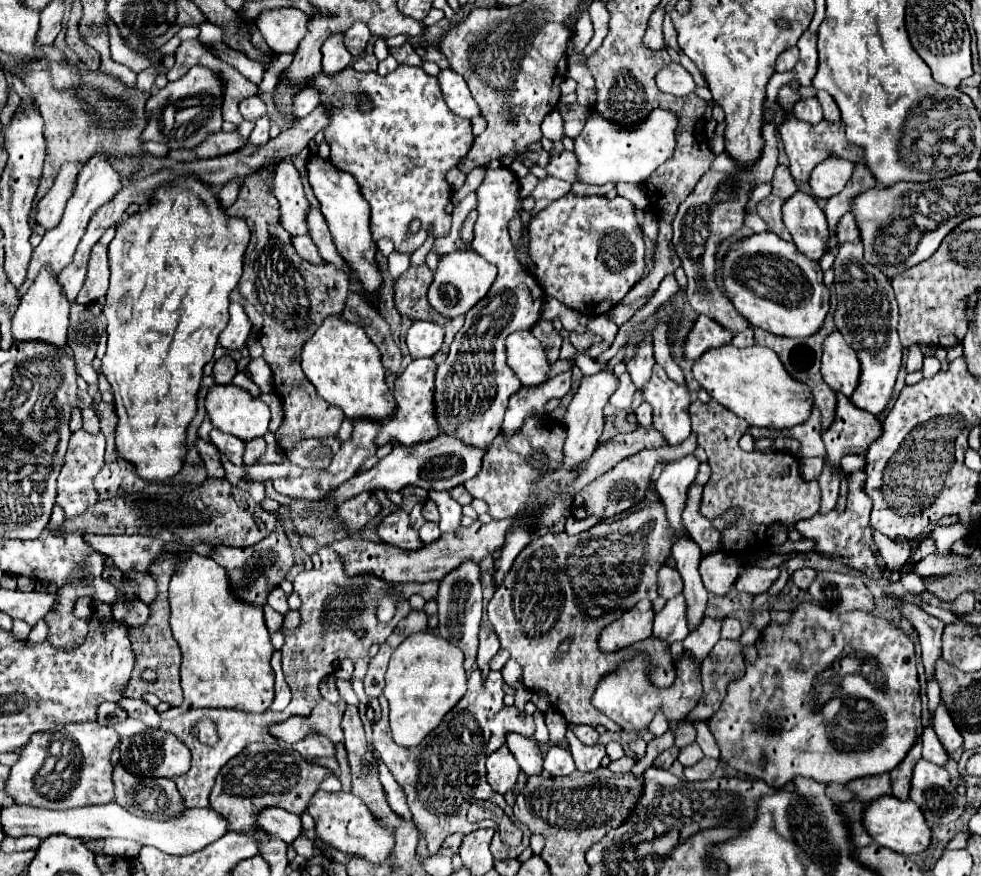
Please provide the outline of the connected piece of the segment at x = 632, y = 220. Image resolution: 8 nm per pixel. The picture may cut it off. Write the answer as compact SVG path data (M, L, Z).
M572 193L556 199L540 211L530 223L530 257L536 265L536 279L544 293L556 297L566 307L598 317L618 305L626 293L640 281L644 273L644 241L642 229L634 215L634 205L620 197L612 201L606 197L576 197Z

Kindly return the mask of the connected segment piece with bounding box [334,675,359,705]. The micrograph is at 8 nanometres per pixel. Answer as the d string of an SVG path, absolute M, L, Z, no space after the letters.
M334 675L334 679L336 682L337 689L341 698L347 703L351 705L358 705L359 700L352 689L352 685L350 681L343 680L336 675Z

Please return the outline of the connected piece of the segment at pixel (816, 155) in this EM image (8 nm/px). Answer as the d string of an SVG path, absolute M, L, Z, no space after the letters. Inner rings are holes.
M788 83L782 85L782 89L778 91L778 99L776 99L778 105L786 111L784 123L780 125L778 133L780 133L780 139L784 143L784 151L790 159L790 173L796 181L808 183L810 171L830 155L838 155L840 159L858 159L858 161L862 159L862 149L848 145L848 141L844 137L844 123L842 121L834 123L834 129L814 129L812 125L808 125L804 121L796 121L796 117L792 117L792 105L796 105L798 99L800 99L800 91L792 89Z

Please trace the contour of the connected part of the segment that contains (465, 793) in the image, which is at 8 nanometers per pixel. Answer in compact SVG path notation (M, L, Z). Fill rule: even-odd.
M480 669L468 677L468 691L460 703L444 717L418 747L404 749L392 741L388 727L388 701L378 697L381 719L374 725L374 747L378 757L392 771L394 779L404 787L414 815L414 823L424 829L428 851L436 853L442 841L452 833L468 833L472 825L466 819L466 805L474 799L490 799L490 785L486 781L486 757L504 745L506 733L520 733L532 737L535 723L532 716L524 717L516 707L502 703L502 673L490 671L484 679Z

